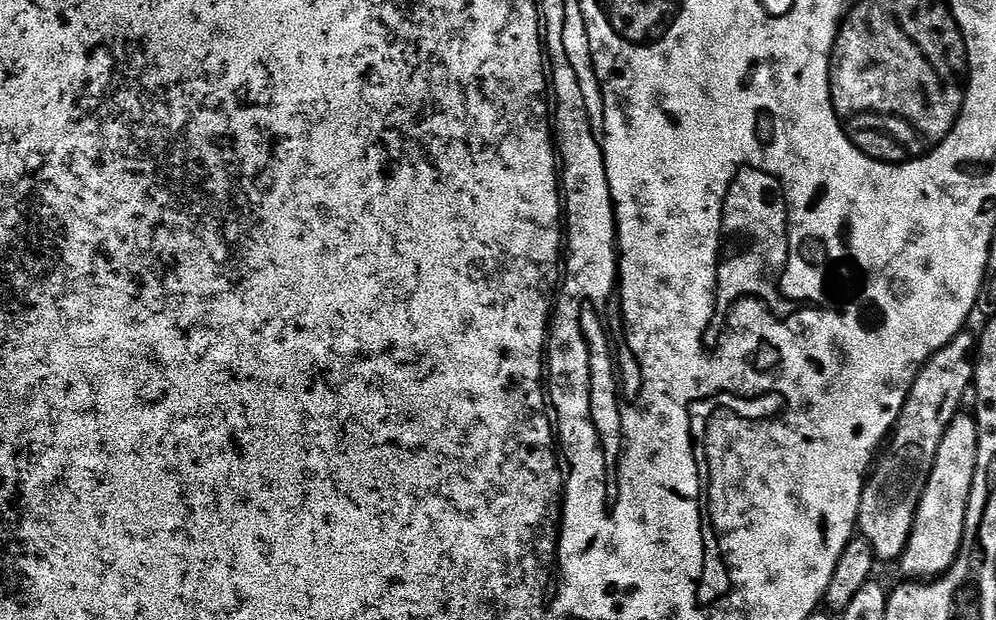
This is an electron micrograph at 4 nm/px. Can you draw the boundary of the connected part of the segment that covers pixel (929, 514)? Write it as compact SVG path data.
M958 414L950 422L948 432L942 438L938 446L936 461L932 467L932 473L924 487L924 493L920 499L920 505L914 518L912 533L908 543L903 545L904 557L900 560L900 568L908 578L938 578L951 568L959 555L960 549L965 547L964 527L966 526L966 506L970 506L970 486L974 486L974 470L978 458L978 434L976 433L976 421L971 415Z

